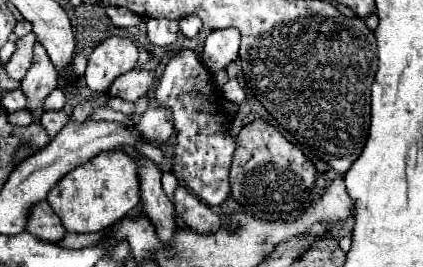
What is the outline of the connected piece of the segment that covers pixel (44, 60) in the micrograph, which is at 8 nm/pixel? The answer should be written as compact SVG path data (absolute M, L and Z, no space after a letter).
M35 42L35 48L33 48L33 66L29 68L27 76L23 78L21 82L21 88L29 100L27 108L33 112L33 116L39 120L41 114L43 114L43 100L45 96L57 88L57 70L55 66L51 64L43 44Z

